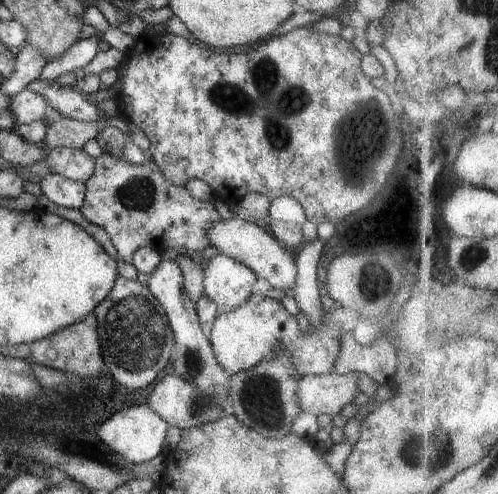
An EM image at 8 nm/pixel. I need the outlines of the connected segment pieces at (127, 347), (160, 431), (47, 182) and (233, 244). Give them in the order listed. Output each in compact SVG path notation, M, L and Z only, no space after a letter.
M118 275L115 278L109 294L92 310L97 322L97 334L103 366L112 377L123 384L125 388L143 388L155 380L157 372L169 362L173 351L173 331L163 309L157 299L151 294L142 279L129 279Z
M139 404L117 410L99 425L95 434L100 442L103 442L111 452L121 456L125 462L141 464L162 452L161 444L167 428L167 424L147 404Z
M48 173L38 184L42 194L59 206L79 209L83 204L85 184L81 181L73 181Z
M234 216L213 222L205 232L207 232L207 238L209 238L209 245L216 250L217 255L227 255L229 258L248 266L257 278L267 280L271 288L284 291L293 288L295 274L297 274L295 262L287 254L287 250L281 248L278 240L270 236L266 230L261 229L255 223Z

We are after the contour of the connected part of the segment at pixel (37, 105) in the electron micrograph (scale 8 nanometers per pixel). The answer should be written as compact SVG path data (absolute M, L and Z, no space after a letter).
M21 89L9 101L9 110L11 110L14 124L43 121L44 106L47 104L48 102L39 93Z

